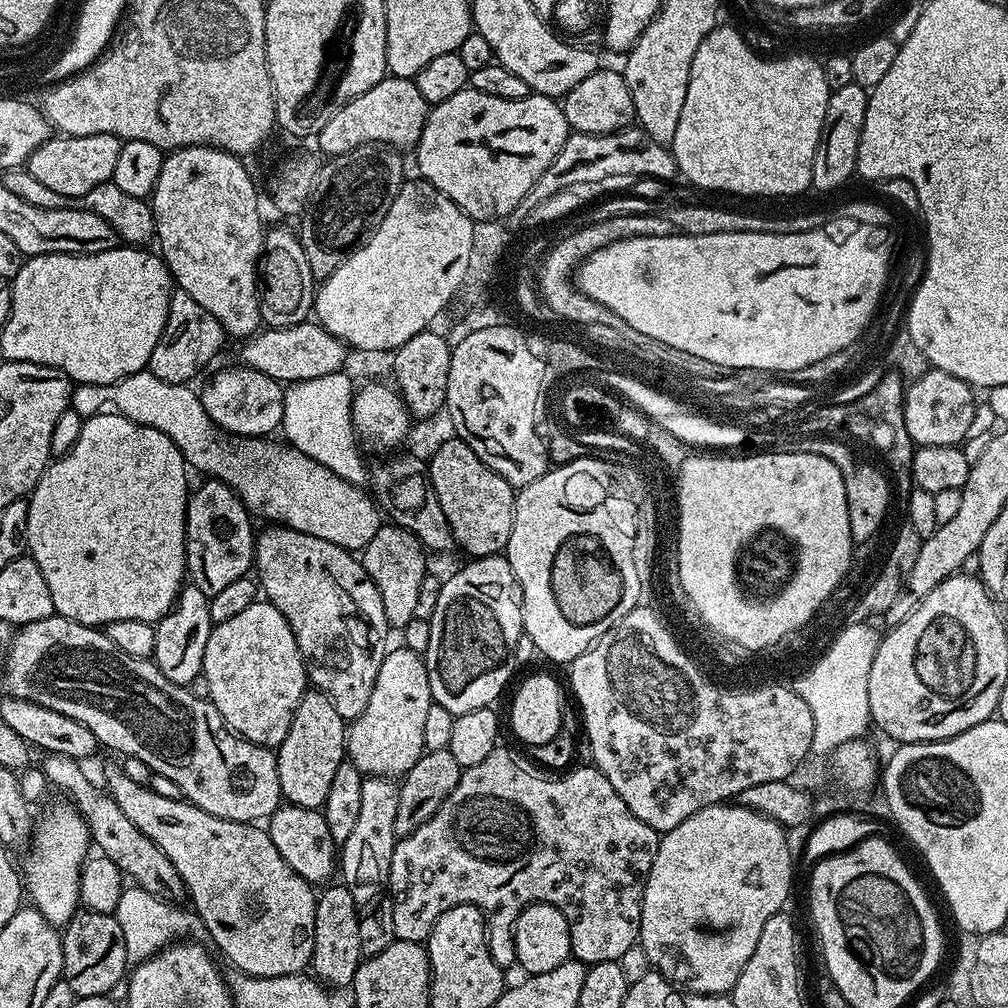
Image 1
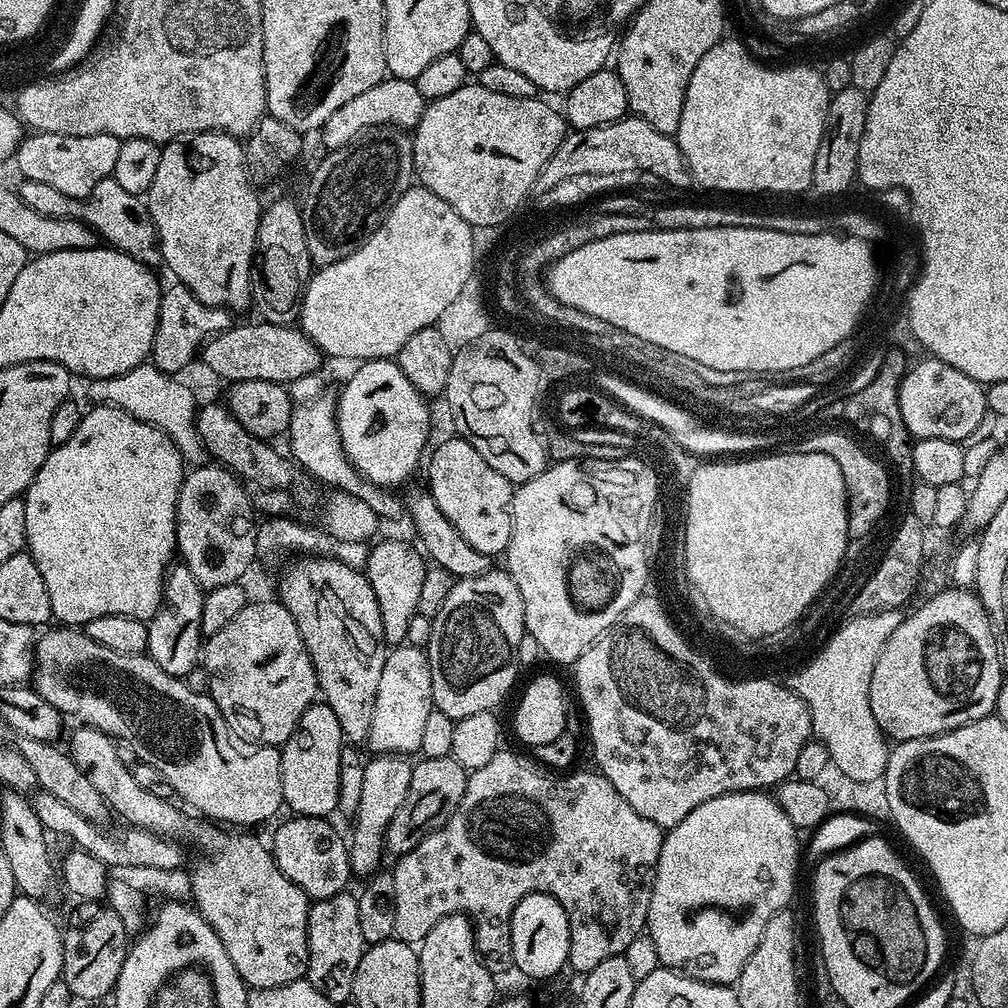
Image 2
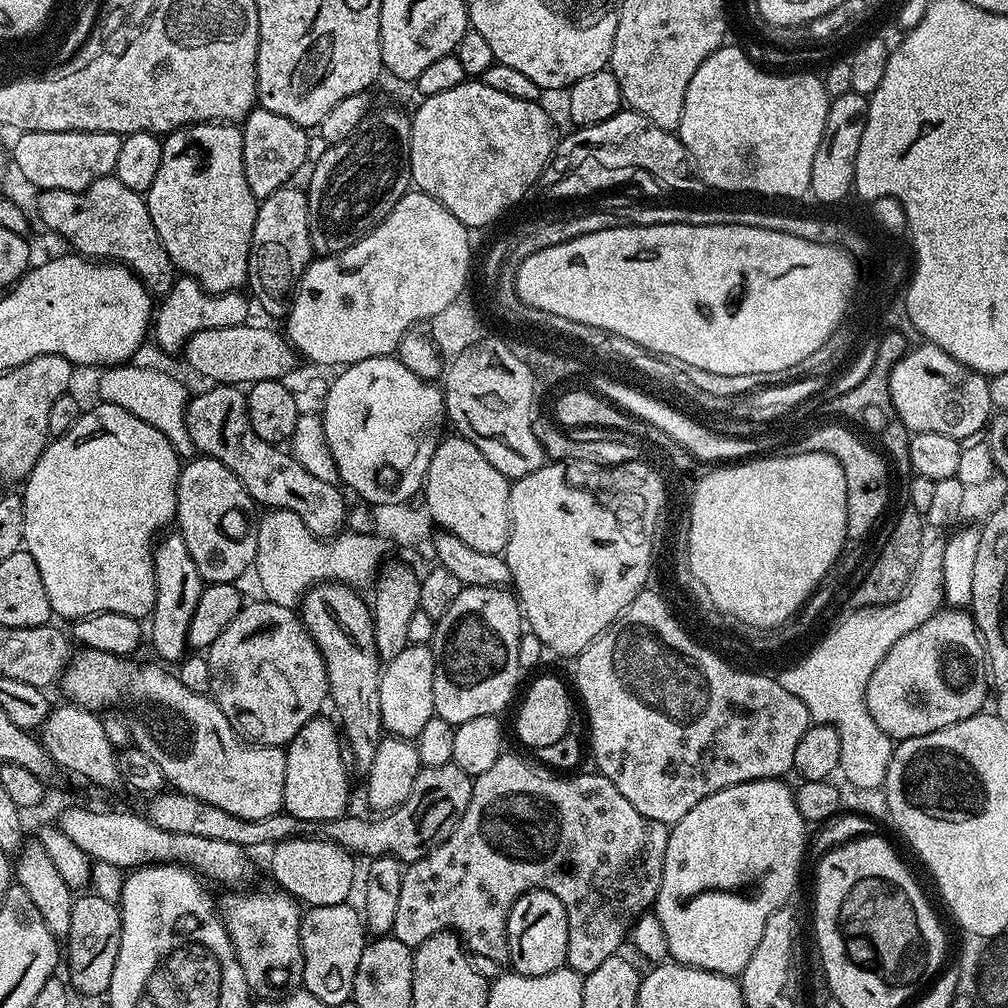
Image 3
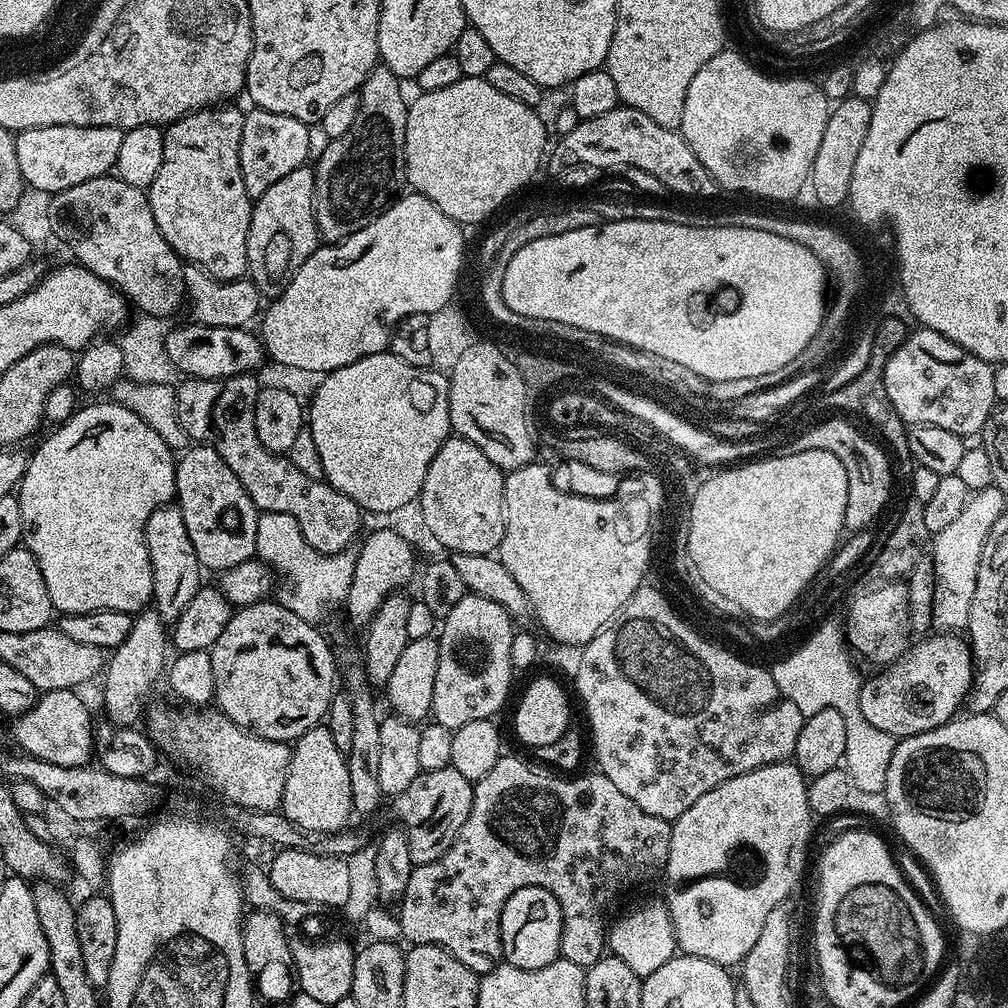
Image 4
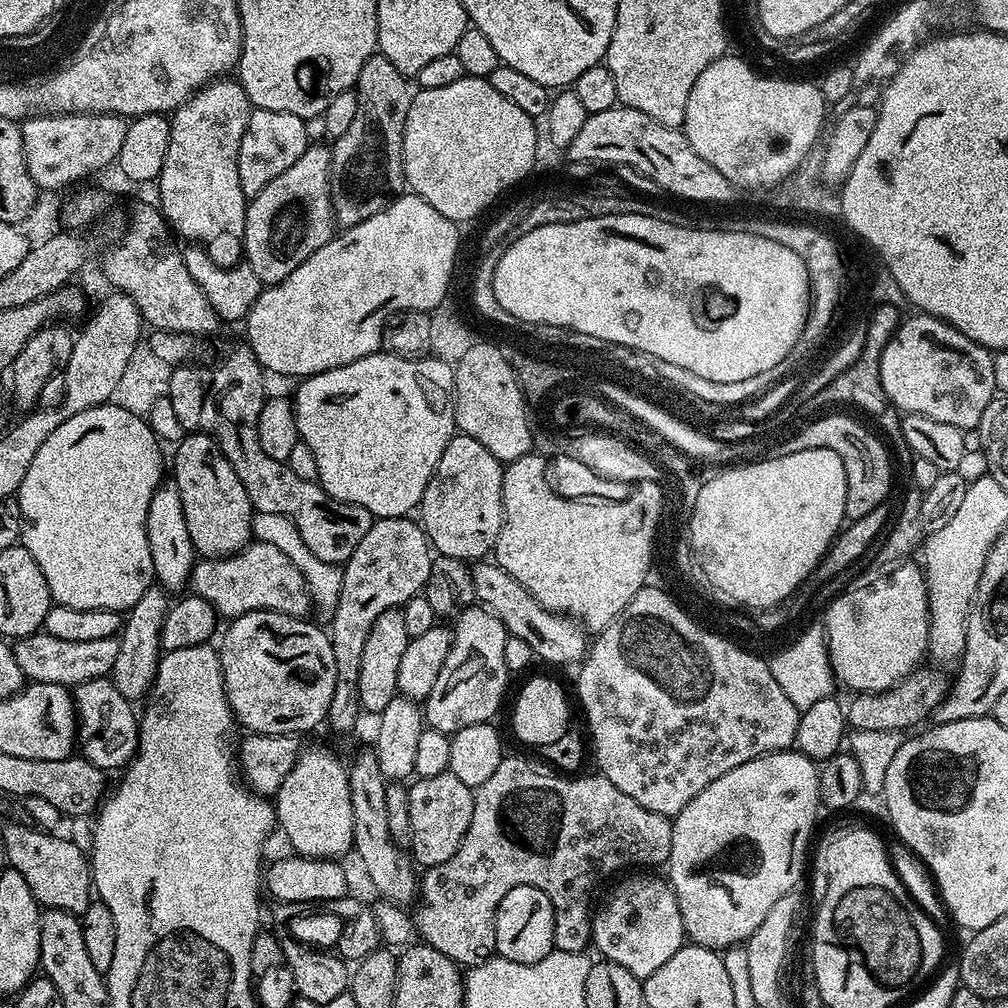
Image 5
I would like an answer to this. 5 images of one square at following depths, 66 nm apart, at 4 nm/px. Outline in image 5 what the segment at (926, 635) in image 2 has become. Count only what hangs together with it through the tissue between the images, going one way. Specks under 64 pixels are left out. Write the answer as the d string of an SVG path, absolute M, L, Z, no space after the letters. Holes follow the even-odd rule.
M921 666L906 678L899 680L885 692L862 692L851 697L852 705L846 708L847 723L857 732L862 730L882 730L883 732L900 732L912 728L931 717L932 711L940 707L950 687L949 677L939 672L941 669Z

